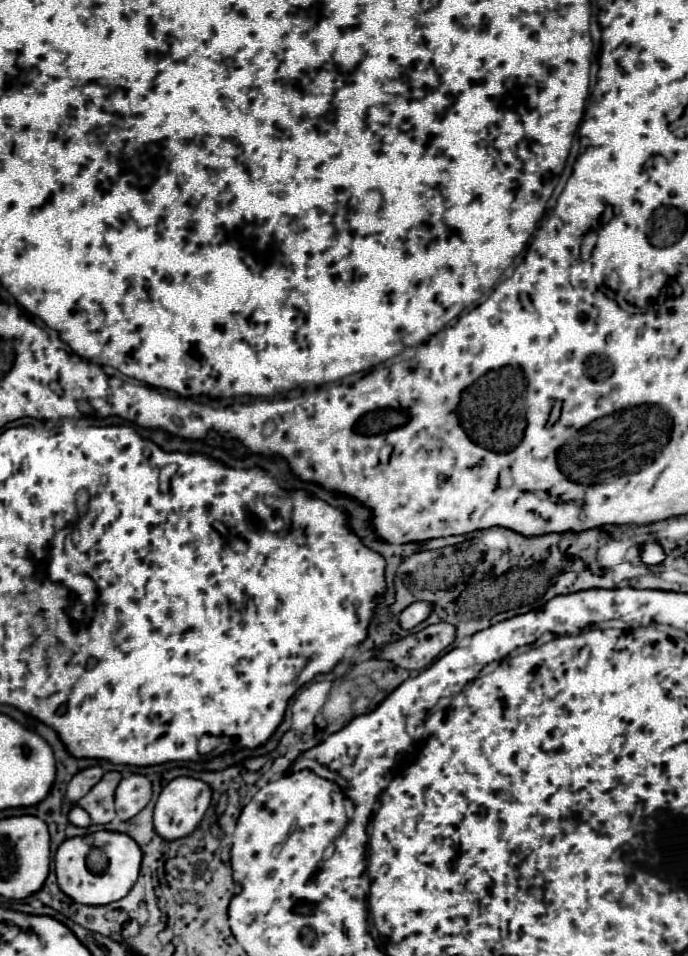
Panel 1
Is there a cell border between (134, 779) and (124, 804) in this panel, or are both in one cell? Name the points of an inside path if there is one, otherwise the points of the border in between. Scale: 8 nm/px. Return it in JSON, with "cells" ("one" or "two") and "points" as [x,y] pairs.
{"cells":"one","points":[[124,796]]}

